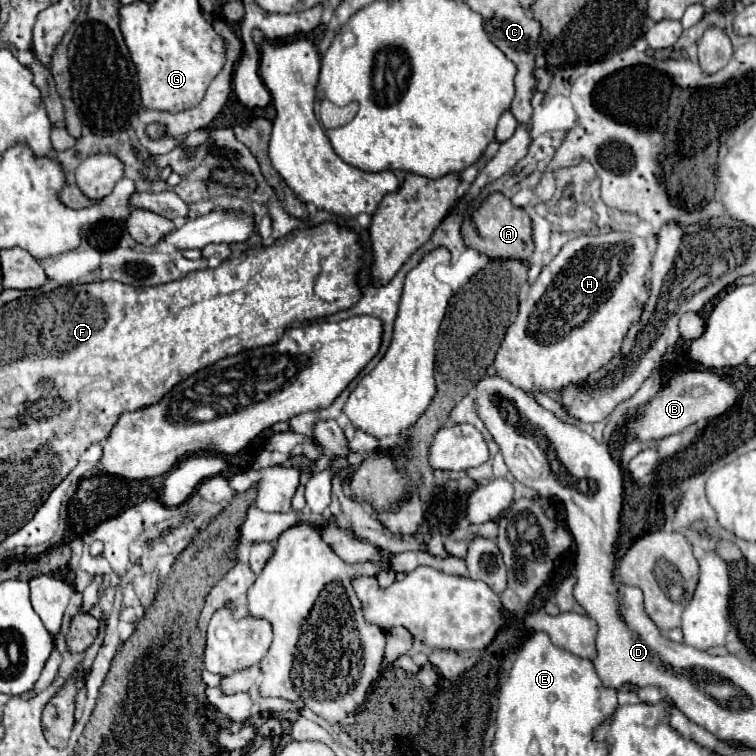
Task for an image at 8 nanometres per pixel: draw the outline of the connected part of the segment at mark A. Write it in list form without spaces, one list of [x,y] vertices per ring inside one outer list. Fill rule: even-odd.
[[[500,192],[488,196],[488,200],[472,214],[470,228],[464,226],[462,234],[472,250],[486,254],[488,258],[516,258],[524,262],[534,252],[532,220],[528,212],[524,208],[512,206],[512,202]]]

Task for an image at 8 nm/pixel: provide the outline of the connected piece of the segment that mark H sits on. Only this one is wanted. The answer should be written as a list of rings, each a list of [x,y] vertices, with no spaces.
[[[628,232],[610,234],[584,234],[568,242],[558,256],[542,268],[536,282],[530,286],[528,300],[520,304],[520,312],[502,340],[496,354],[496,374],[510,384],[526,390],[554,390],[560,392],[568,382],[580,382],[588,374],[596,372],[604,362],[610,362],[622,346],[624,334],[640,318],[640,310],[648,300],[644,288],[644,276],[650,268],[650,252],[644,238]]]

